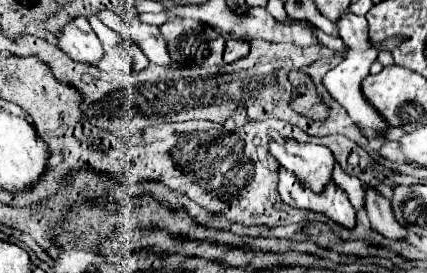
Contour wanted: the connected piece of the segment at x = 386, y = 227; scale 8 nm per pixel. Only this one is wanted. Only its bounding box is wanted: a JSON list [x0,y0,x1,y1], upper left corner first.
[364,188,406,240]

